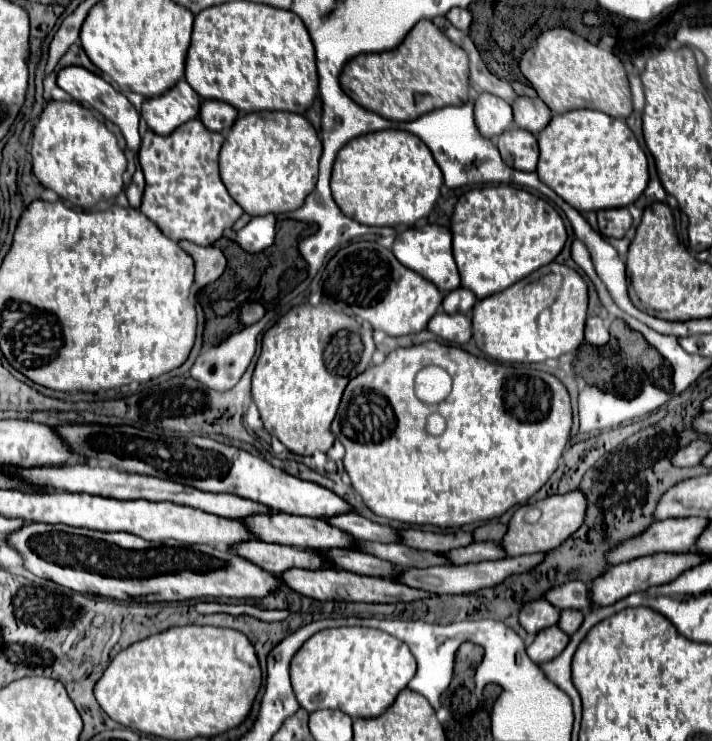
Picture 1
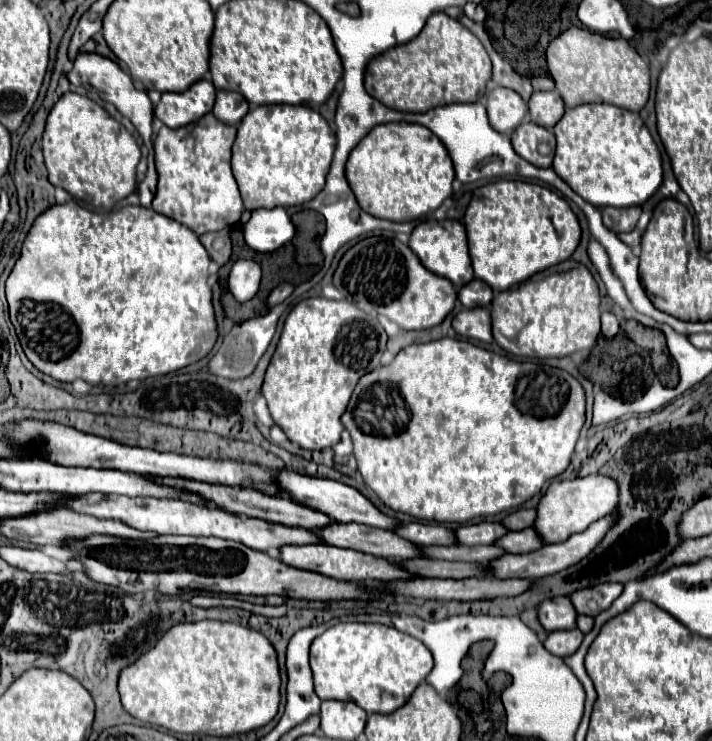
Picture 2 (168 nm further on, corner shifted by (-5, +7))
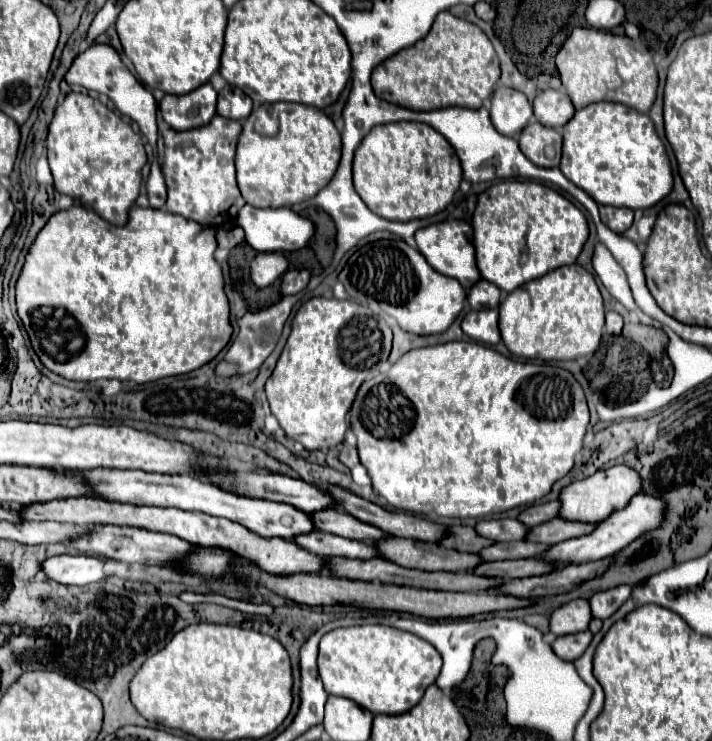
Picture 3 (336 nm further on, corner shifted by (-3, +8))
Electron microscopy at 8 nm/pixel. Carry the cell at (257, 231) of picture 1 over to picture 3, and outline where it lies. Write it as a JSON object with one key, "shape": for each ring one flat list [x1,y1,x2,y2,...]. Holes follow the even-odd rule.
{"shape":[[244,206,238,212,236,222,244,228,246,232,246,242,256,250,256,252,292,252,298,248,304,248,308,240,314,234,314,224,290,208,254,208,254,206]]}

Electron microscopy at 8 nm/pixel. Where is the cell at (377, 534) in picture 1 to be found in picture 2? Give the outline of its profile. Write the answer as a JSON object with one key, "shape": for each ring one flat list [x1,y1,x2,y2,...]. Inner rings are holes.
{"shape":[[408,523,408,525,400,525,396,529,398,535,402,535,404,539,410,539,418,545,458,545,456,535,452,529,442,527,442,525,424,525,424,523]]}

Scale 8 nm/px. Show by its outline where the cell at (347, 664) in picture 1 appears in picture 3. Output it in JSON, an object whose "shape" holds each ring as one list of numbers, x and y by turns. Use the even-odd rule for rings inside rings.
{"shape":[[350,626,324,634,318,652,318,672,324,690,344,696,372,714,402,714,418,704,442,666,438,650,426,640,390,626]]}

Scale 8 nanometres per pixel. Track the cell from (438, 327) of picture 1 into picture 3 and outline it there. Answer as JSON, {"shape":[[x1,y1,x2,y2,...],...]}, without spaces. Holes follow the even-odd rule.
{"shape":[[472,310,462,320,462,332,470,336,476,342,484,344,498,344,500,332,498,332,498,310]]}

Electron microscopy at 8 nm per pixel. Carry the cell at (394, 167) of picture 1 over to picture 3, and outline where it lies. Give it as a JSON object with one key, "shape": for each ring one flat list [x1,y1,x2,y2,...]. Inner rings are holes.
{"shape":[[420,122,380,124,354,152,352,178,358,196,386,220,414,220,442,212,454,198,462,168,454,148,434,128]]}

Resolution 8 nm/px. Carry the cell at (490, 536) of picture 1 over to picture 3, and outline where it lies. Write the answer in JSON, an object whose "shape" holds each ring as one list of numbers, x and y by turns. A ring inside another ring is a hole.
{"shape":[[546,502,546,504,534,504,534,506,528,506,524,512,520,512,518,520,528,526,528,528,534,528,542,522,548,522,552,518,556,518,558,514,558,508,560,504,558,502]]}

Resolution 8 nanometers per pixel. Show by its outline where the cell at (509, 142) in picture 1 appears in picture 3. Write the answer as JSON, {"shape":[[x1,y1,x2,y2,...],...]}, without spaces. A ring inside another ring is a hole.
{"shape":[[530,122,520,132,518,144,520,144,520,150,524,150,524,156,538,166,554,168,560,164,562,136,554,128,542,126,538,122]]}

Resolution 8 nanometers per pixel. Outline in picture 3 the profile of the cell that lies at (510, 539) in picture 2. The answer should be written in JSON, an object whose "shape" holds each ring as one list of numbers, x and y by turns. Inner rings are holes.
{"shape":[[552,518,540,526,534,526,528,534,526,540,528,542,542,542,542,544,558,544,576,536,584,536,590,534,596,526,594,524,582,524,582,522,566,522,562,518]]}

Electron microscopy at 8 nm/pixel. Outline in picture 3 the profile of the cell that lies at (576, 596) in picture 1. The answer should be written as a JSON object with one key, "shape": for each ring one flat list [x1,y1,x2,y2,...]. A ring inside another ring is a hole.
{"shape":[[616,586,612,590,604,590,600,594,592,594,592,598,588,600,590,608,592,608,592,616,600,618,600,620,612,616,628,600,630,592,632,592,630,586]]}

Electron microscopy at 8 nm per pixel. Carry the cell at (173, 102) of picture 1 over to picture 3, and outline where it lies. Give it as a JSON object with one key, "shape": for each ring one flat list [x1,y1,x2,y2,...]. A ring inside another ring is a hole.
{"shape":[[206,82,200,88,182,96,166,94,160,100,160,112,174,130,204,126,216,114,216,90,210,82]]}

